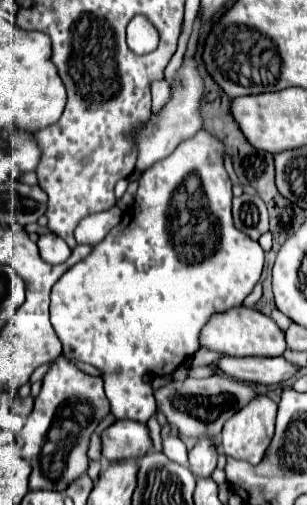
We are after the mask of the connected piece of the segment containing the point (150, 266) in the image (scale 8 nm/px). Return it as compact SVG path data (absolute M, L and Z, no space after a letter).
M198 131L194 137L182 141L174 153L170 153L166 159L158 161L156 165L152 165L140 179L138 185L138 193L136 199L132 203L132 207L124 213L122 223L118 223L108 237L96 245L92 249L92 253L78 261L76 265L72 265L72 269L68 269L68 273L64 273L58 283L52 287L52 303L50 303L50 321L52 327L56 331L56 335L62 341L64 347L64 357L70 359L78 359L84 361L88 365L94 365L102 379L104 379L104 389L106 389L106 397L110 401L110 413L116 419L132 419L138 421L142 425L148 423L148 419L154 415L156 411L156 401L152 395L152 385L144 381L144 375L172 375L182 363L186 363L196 351L198 351L198 337L200 337L200 329L206 325L206 321L214 315L214 313L222 313L230 307L240 305L254 289L254 285L260 279L262 273L262 265L264 265L264 251L258 245L258 241L250 239L246 233L240 233L240 229L236 229L234 221L232 221L232 183L230 177L224 169L224 145L220 141L216 141L216 137L212 137L210 133Z

